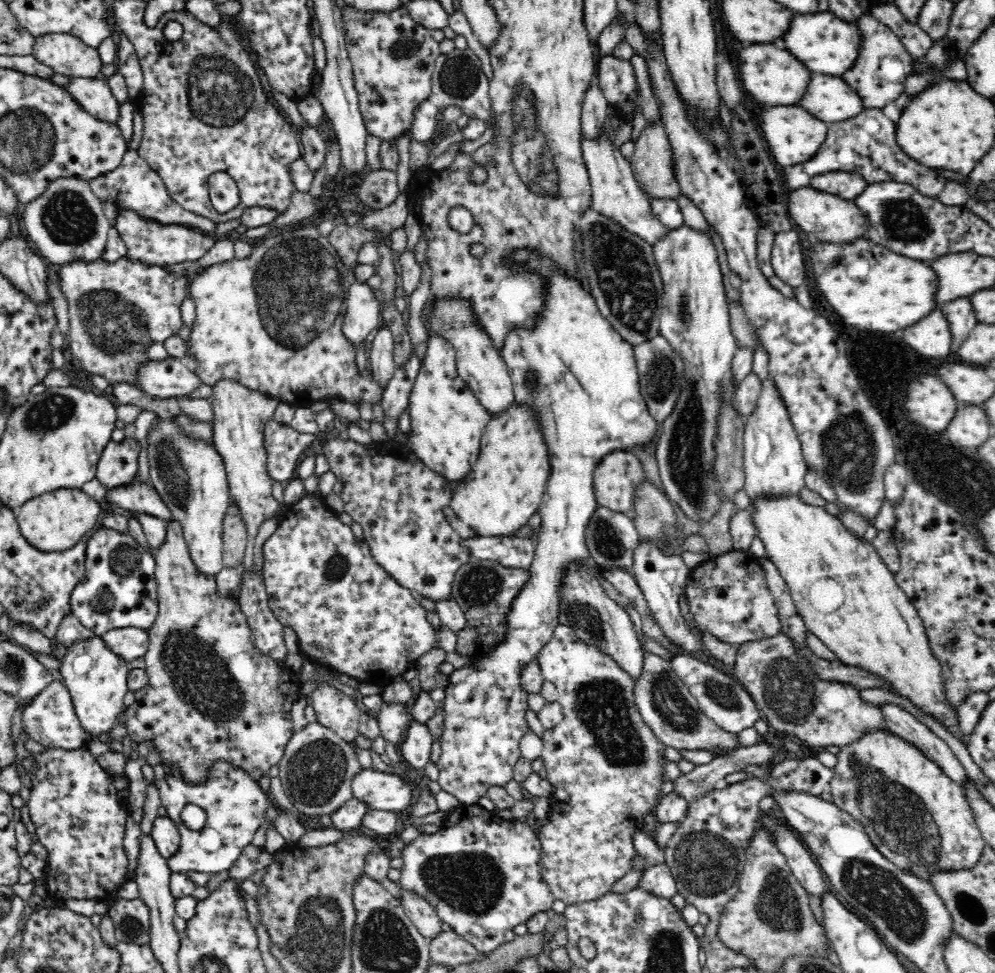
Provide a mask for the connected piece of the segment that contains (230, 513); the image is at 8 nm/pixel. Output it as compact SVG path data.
M231 500L223 520L221 557L224 568L234 569L243 563L248 536L246 521L240 513L240 505Z

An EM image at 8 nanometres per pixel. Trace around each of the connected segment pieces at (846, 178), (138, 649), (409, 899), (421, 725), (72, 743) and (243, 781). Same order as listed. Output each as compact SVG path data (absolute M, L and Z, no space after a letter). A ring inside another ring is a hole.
M841 170L814 176L814 180L810 182L810 186L816 190L830 192L830 194L853 201L866 190L868 185L868 181L862 175Z
M140 627L115 628L105 632L102 637L111 649L131 662L144 656L149 648L149 634Z
M402 890L399 899L406 914L426 940L436 938L442 932L443 921L426 900Z
M412 719L400 748L405 760L421 773L430 761L433 740L434 737L427 728L427 723Z
M56 679L47 684L22 712L22 729L32 740L45 748L56 748L64 751L78 751L92 747L97 739L92 733L82 727L69 688L62 680Z
M216 760L214 764L210 764L203 781L187 780L173 762L163 761L161 765L166 771L164 778L156 784L160 792L161 806L168 811L167 816L177 824L181 836L178 852L169 859L172 872L186 874L188 870L196 870L213 875L228 871L244 848L251 844L256 832L262 827L274 828L276 818L288 812L272 802L268 792L260 788L254 774L234 765L232 761ZM186 804L196 804L206 812L204 828L190 830L180 820L178 814Z

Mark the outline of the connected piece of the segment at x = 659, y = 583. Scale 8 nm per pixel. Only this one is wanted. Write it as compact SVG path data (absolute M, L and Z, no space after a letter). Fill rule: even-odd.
M640 538L632 551L631 573L637 580L646 597L647 605L654 614L654 618L662 632L678 646L682 646L685 654L692 654L700 658L711 660L701 652L701 642L688 630L679 609L679 596L684 594L690 569L684 564L680 554L664 553L654 540Z

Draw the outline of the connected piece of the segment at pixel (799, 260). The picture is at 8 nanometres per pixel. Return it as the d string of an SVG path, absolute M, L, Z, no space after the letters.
M796 230L775 233L771 264L775 275L785 284L796 288L808 280L806 256L802 250L802 240Z

